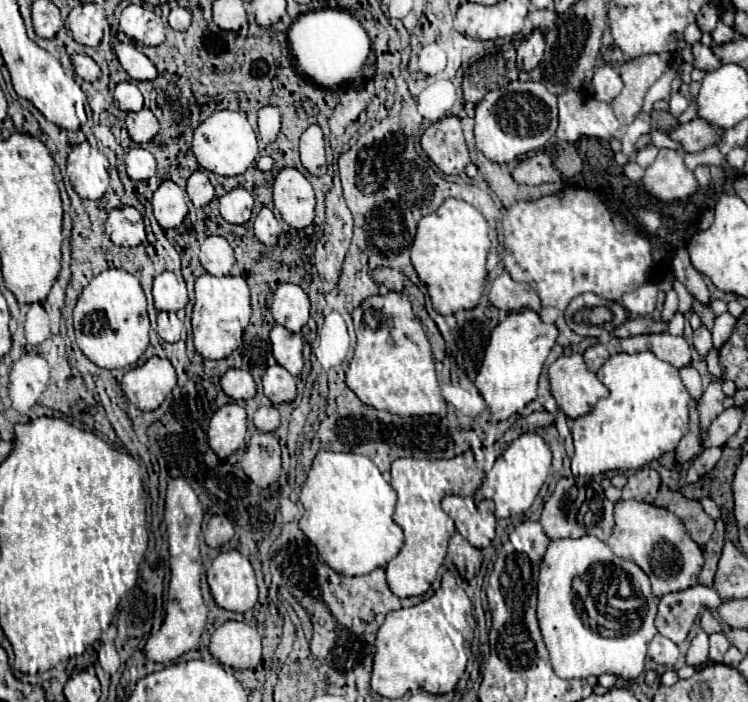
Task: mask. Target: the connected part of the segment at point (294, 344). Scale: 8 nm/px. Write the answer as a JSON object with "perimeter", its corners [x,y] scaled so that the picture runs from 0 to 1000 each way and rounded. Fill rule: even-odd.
{"perimeter":[[[366,463],[366,469],[361,472],[361,486],[364,486],[366,511],[382,528],[388,528],[396,537],[406,523],[406,514],[404,514],[404,480],[385,472],[377,463]]]}

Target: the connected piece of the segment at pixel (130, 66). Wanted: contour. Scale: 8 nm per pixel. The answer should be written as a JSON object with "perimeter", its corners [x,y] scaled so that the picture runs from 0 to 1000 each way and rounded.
{"perimeter":[[[158,61],[152,67],[152,75],[163,93],[163,98],[182,115],[201,115],[211,110],[211,101],[206,90],[182,70],[179,61]]]}

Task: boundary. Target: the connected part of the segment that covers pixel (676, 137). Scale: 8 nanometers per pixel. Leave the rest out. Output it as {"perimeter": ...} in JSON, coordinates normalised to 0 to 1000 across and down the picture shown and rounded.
{"perimeter":[[[925,170],[922,175],[906,178],[904,184],[898,184],[893,189],[893,195],[898,201],[906,201],[912,207],[914,218],[933,218],[933,215],[944,212],[947,207],[957,204],[963,192],[965,192],[965,187],[949,181],[939,170]]]}

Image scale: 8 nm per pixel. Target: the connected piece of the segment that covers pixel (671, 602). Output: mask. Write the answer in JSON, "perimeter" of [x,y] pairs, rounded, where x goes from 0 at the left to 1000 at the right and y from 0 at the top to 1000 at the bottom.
{"perimeter":[[[928,833],[914,842],[893,845],[882,853],[880,876],[877,876],[877,896],[888,907],[898,910],[901,916],[914,916],[920,899],[939,868],[957,868],[963,862],[963,848],[955,836]]]}

